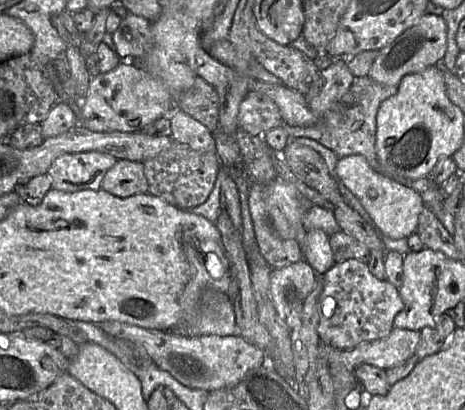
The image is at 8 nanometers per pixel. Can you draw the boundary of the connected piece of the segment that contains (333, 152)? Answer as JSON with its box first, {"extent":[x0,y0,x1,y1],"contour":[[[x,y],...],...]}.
{"extent":[283,76,397,226],"contour":[[[369,76],[354,77],[348,91],[343,95],[339,102],[334,104],[322,117],[321,122],[311,127],[289,126],[285,123],[283,127],[291,137],[291,142],[310,147],[316,151],[325,161],[329,174],[337,181],[338,189],[344,202],[358,212],[359,215],[371,226],[374,223],[364,209],[360,201],[350,190],[338,179],[335,171],[337,161],[341,157],[350,155],[362,155],[366,158],[370,167],[378,173],[382,173],[382,167],[378,161],[375,142],[376,142],[376,116],[380,104],[397,92],[397,86],[383,85],[375,82]]]}

